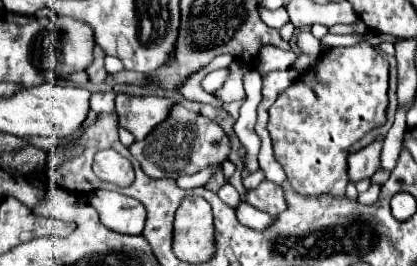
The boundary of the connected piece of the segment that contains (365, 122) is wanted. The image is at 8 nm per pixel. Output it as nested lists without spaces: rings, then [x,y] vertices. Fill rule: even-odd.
[[[359,43],[359,45],[353,45],[353,47],[333,47],[329,49],[327,53],[321,53],[319,55],[319,61],[315,67],[311,67],[303,77],[299,77],[287,91],[279,93],[277,101],[271,105],[269,109],[269,135],[271,135],[271,141],[273,141],[273,153],[275,157],[279,159],[287,179],[291,181],[291,185],[303,193],[303,195],[321,195],[323,191],[331,193],[331,195],[343,195],[345,193],[345,185],[349,181],[347,177],[347,153],[349,153],[349,147],[359,141],[363,135],[367,135],[371,129],[375,127],[381,127],[385,123],[385,109],[387,109],[387,87],[389,87],[389,63],[385,61],[385,57],[381,57],[371,45],[367,43]]]

